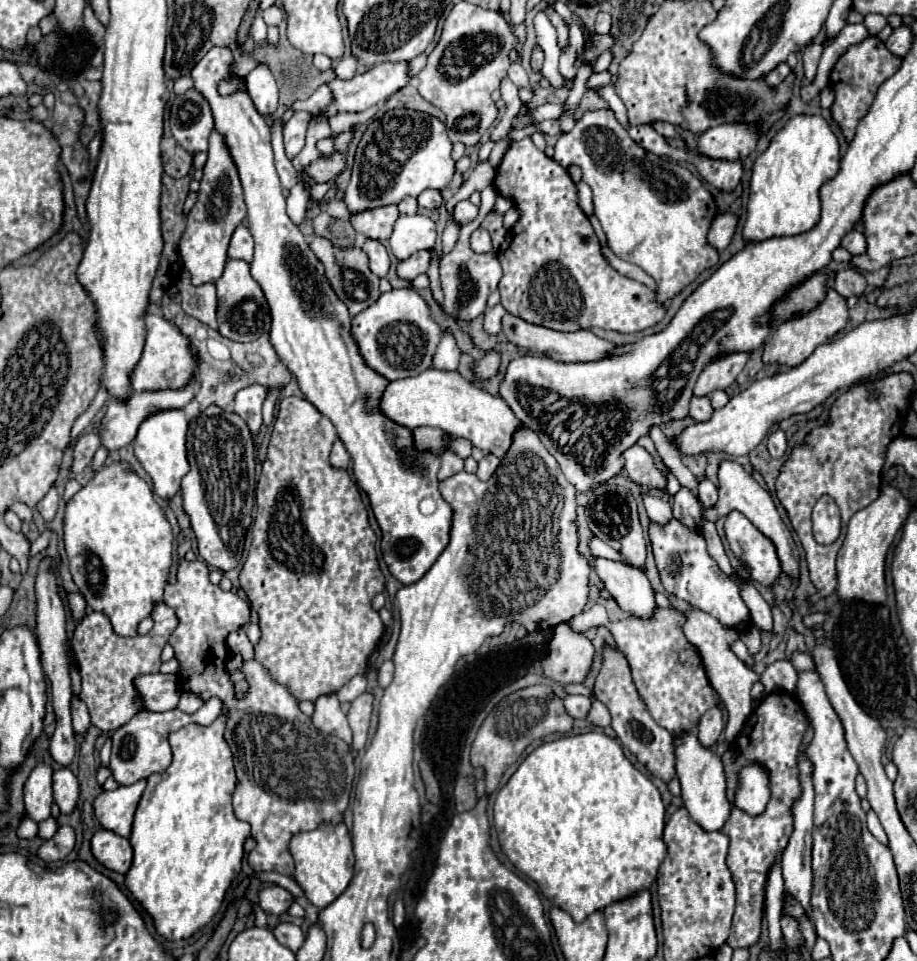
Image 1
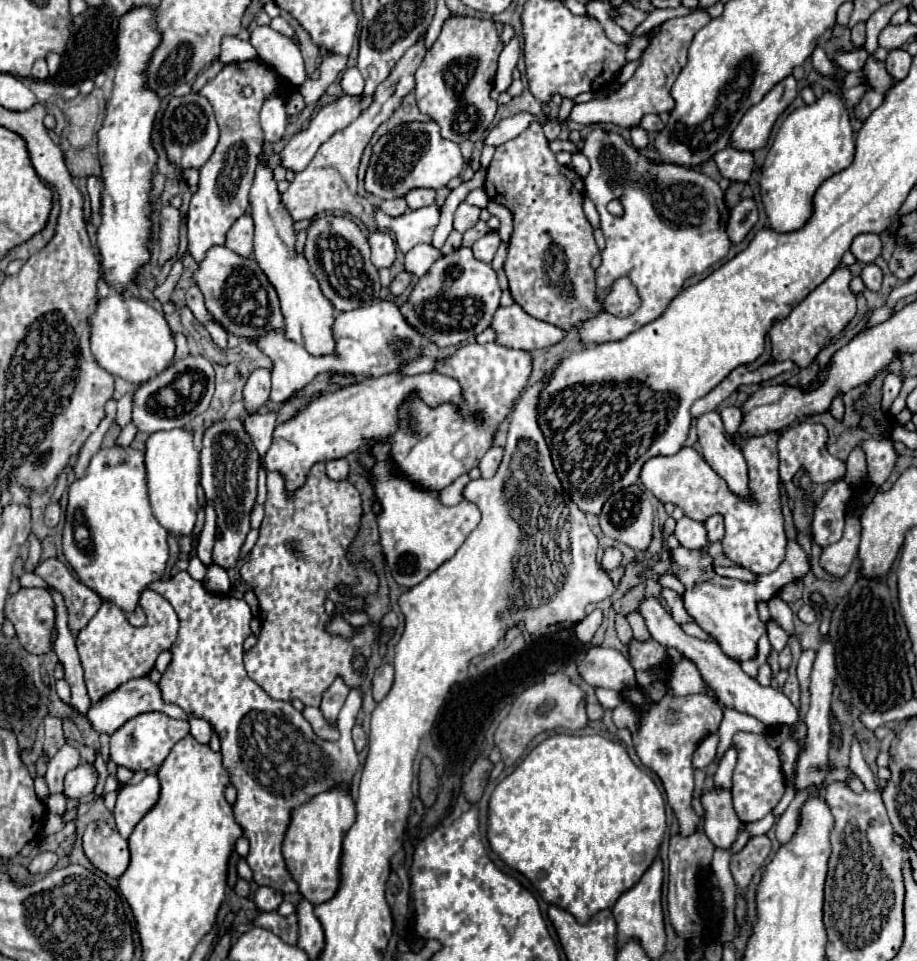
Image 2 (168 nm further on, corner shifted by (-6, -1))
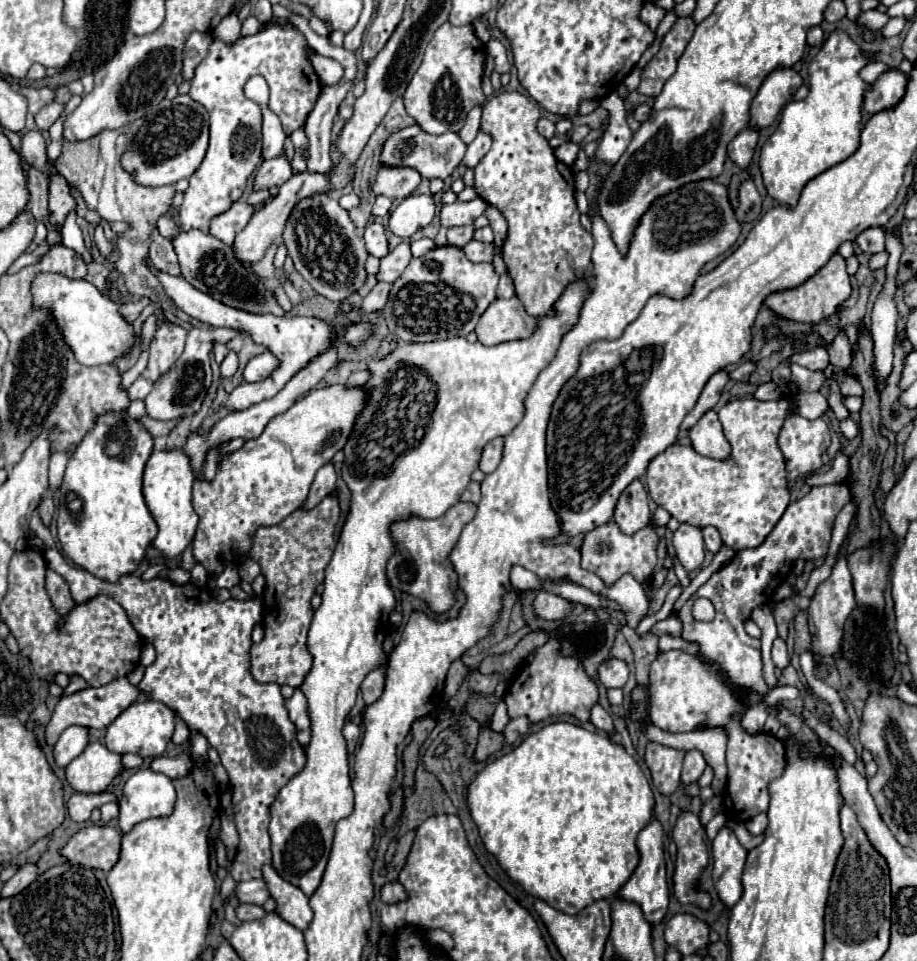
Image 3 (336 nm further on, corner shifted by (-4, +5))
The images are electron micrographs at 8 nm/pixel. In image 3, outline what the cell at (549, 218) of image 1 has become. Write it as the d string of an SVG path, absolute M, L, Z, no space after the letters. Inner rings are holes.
M499 92L491 100L485 102L483 116L481 116L481 130L491 134L491 150L473 170L475 174L475 192L487 204L495 206L509 224L507 238L503 242L503 260L507 266L509 276L513 278L517 298L521 300L523 308L531 316L543 316L553 312L555 300L561 296L565 286L577 280L585 266L589 266L589 256L593 248L593 238L589 232L581 228L579 210L575 206L575 180L573 170L559 162L553 154L549 142L537 132L537 122L541 118L541 110L535 106L537 102L529 100L519 92Z

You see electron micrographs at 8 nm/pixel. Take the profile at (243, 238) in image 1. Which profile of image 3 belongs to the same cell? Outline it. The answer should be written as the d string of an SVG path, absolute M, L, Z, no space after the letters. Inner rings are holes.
M237 200L231 204L231 208L227 212L223 212L221 216L215 216L209 224L209 232L219 238L225 244L233 244L235 236L247 226L249 218L253 216L253 206L247 206L245 202Z

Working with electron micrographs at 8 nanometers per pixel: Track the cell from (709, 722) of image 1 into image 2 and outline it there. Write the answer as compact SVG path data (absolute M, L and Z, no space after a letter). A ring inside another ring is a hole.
M709 734L695 750L693 754L693 766L695 768L705 768L707 764L713 762L717 754L717 744L719 744L719 734Z

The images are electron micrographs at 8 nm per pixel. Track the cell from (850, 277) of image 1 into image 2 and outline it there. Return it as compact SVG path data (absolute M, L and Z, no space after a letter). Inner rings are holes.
M867 264L867 266L863 268L863 272L861 272L861 280L863 280L865 288L867 288L867 290L873 290L873 292L879 290L881 278L883 278L883 276L881 276L881 270L879 270L879 266L875 266L875 264Z

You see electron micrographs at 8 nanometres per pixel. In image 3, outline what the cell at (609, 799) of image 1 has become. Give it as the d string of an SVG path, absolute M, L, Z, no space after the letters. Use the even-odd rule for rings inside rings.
M553 722L549 726L543 726L539 732L527 736L511 752L487 762L485 768L481 772L477 772L475 778L471 780L471 784L467 786L467 804L469 804L469 814L471 814L473 822L477 824L477 830L483 840L485 850L497 858L497 862L505 870L505 874L513 882L521 884L527 894L545 900L549 906L553 906L565 914L577 914L597 900L615 898L617 890L629 880L629 876L633 874L633 870L639 864L639 852L635 846L635 838L637 838L639 830L643 830L651 822L655 802L653 802L653 792L651 792L647 778L643 776L637 762L623 750L623 746L611 742L607 738L607 734L603 734L603 732L589 732L571 722Z

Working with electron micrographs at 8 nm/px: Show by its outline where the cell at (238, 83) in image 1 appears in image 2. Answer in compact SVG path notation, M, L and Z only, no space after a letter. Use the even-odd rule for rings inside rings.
M247 60L239 64L227 64L215 80L207 82L199 94L203 94L211 106L215 108L215 118L219 124L219 144L205 166L199 170L199 190L193 194L189 204L189 222L187 222L187 238L189 238L189 254L195 262L203 262L207 250L211 246L223 246L227 230L233 222L247 212L249 206L249 188L253 184L253 174L257 166L257 158L263 146L263 130L259 126L259 110L263 100L275 90L283 88L287 94L291 86L283 82L283 78L267 66L263 60ZM249 84L253 94L245 98L241 88Z

